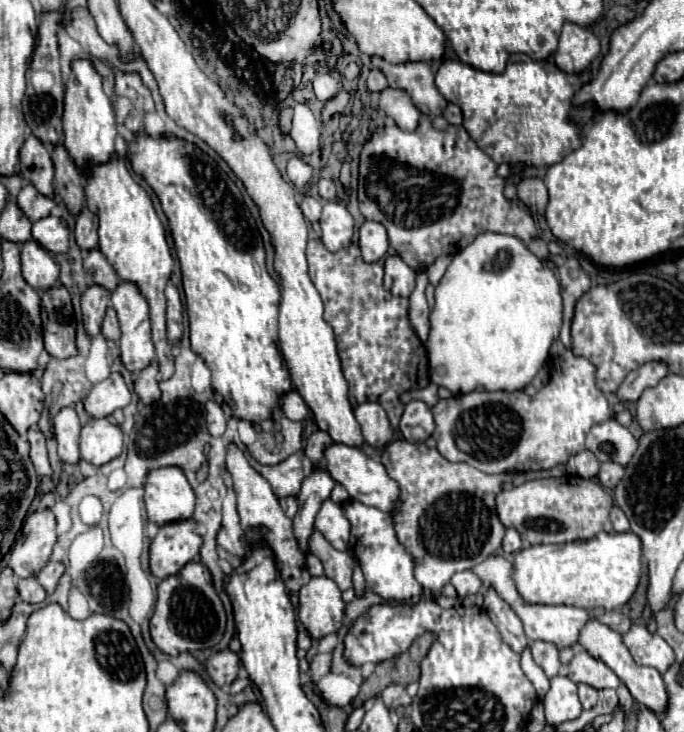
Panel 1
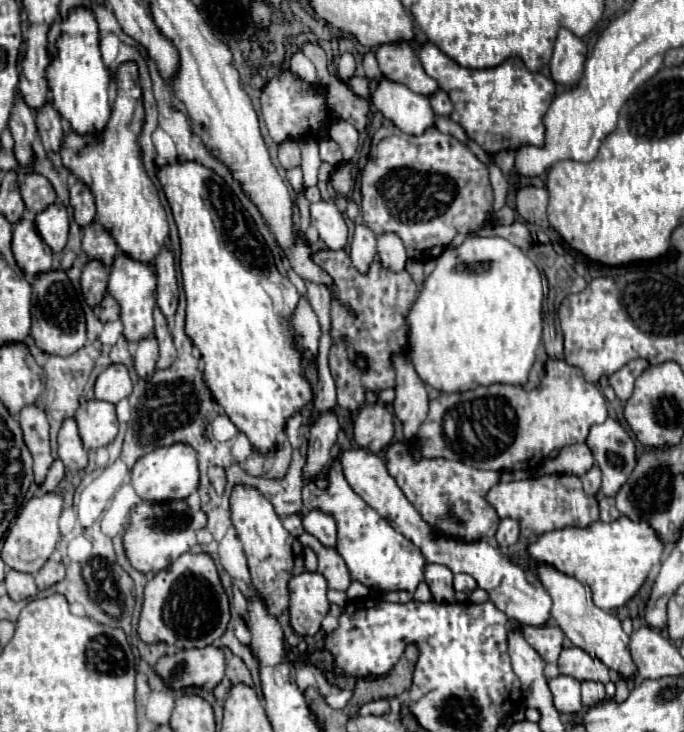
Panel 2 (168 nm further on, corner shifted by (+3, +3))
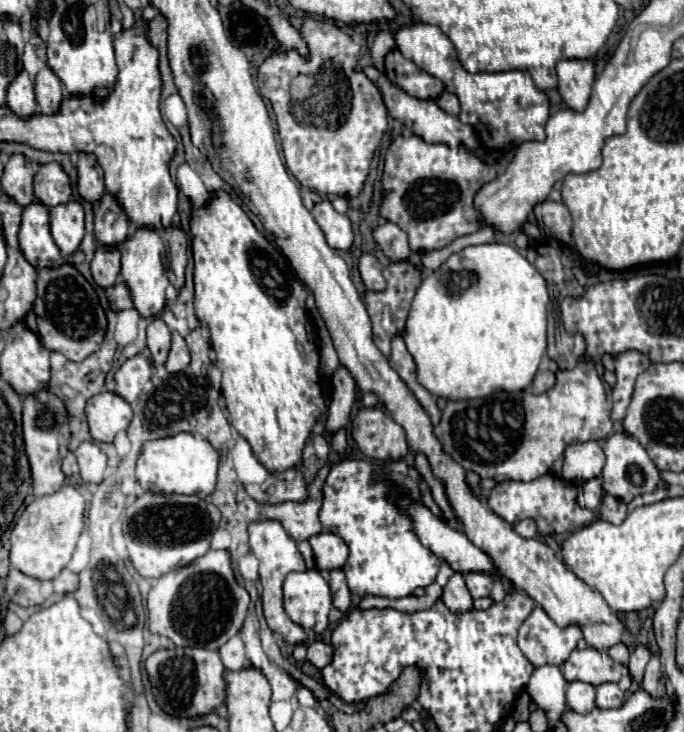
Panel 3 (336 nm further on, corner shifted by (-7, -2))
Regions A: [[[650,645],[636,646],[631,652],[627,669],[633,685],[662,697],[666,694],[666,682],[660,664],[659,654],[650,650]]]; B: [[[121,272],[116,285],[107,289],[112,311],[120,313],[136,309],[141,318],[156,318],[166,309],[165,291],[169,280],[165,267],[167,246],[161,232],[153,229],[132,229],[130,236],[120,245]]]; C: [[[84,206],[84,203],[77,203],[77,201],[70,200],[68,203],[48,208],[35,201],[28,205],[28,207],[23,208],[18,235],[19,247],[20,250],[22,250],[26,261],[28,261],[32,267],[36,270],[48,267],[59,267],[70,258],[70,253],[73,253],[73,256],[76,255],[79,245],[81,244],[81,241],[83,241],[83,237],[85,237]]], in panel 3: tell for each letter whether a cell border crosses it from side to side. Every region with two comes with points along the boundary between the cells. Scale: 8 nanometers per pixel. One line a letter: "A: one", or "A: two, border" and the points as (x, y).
A: two, border (654, 652), (647, 660), (640, 686)
B: two, border (120, 278), (127, 286), (133, 307)
C: two, border (49, 208), (50, 234), (55, 245), (66, 259)

